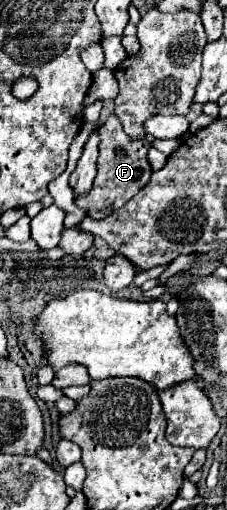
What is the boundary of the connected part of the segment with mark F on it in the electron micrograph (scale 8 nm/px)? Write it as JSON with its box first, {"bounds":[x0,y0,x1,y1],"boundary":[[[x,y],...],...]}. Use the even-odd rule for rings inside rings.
{"bounds":[77,115,151,219],"boundary":[[[109,115],[107,121],[97,129],[99,133],[99,159],[97,159],[97,177],[93,181],[93,187],[87,195],[77,199],[77,205],[87,211],[91,219],[105,219],[113,211],[121,209],[139,189],[143,189],[149,183],[151,177],[151,165],[147,161],[147,143],[131,143],[131,139],[125,135],[121,121],[117,121],[115,115]]]}

